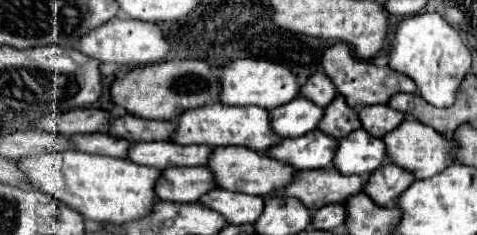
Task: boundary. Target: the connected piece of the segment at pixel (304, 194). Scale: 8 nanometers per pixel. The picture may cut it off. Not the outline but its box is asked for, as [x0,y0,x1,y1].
[273,168,367,212]

